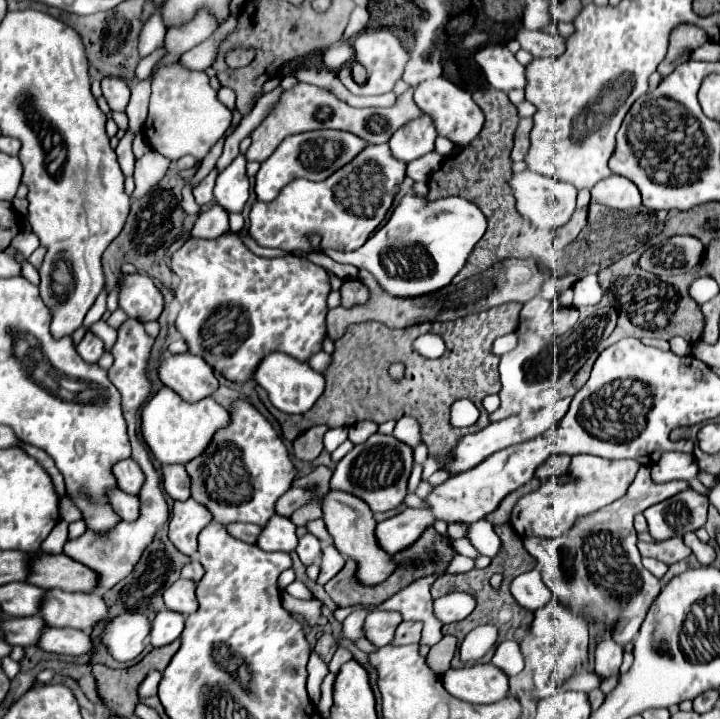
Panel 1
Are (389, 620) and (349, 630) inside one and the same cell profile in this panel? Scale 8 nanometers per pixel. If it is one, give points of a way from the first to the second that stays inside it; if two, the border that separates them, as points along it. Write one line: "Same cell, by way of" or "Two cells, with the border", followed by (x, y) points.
Two cells, with the border (366, 639), (364, 623), (366, 617), (369, 615), (369, 612)

